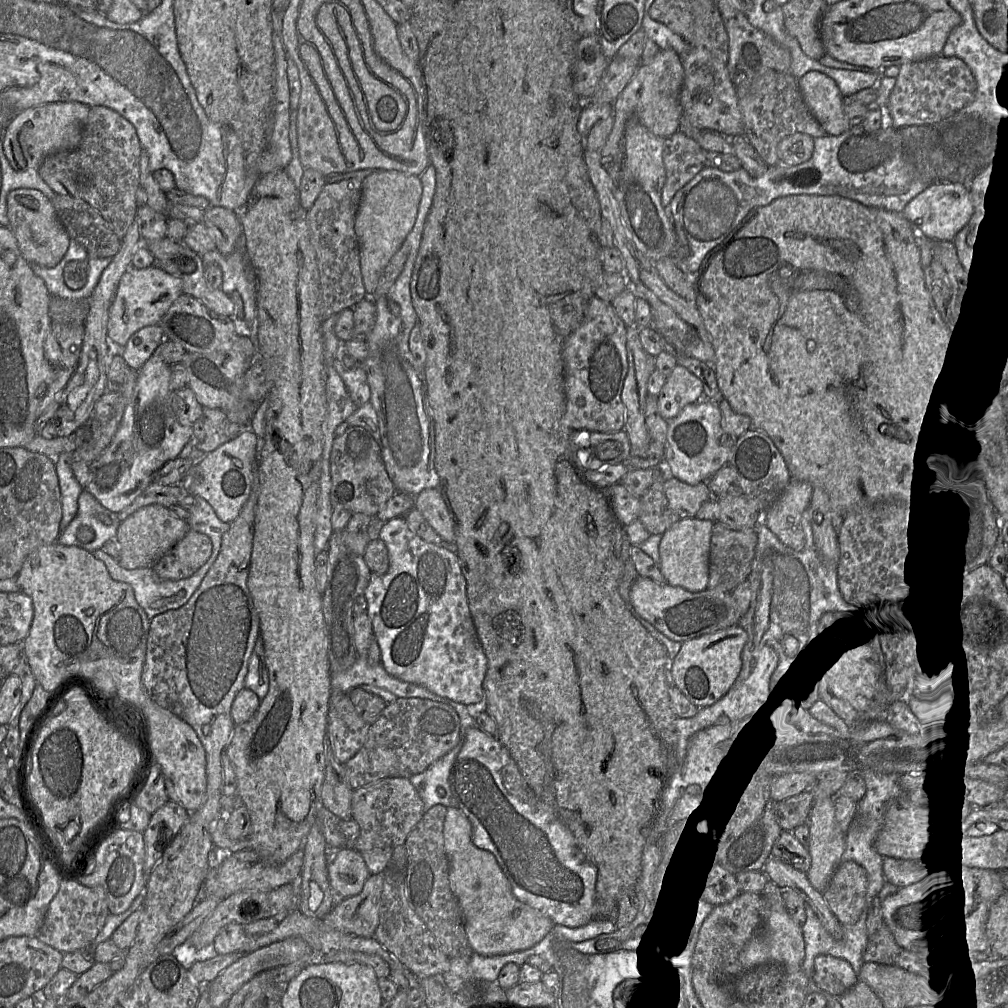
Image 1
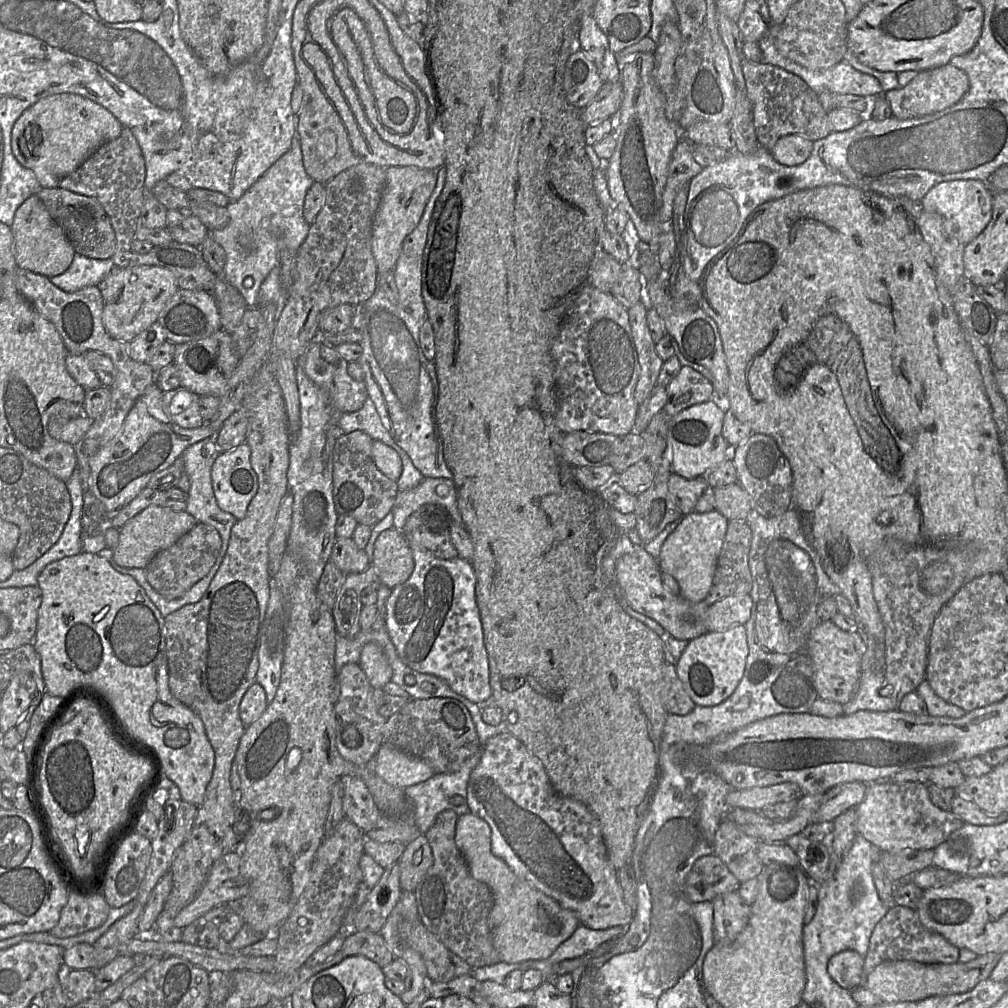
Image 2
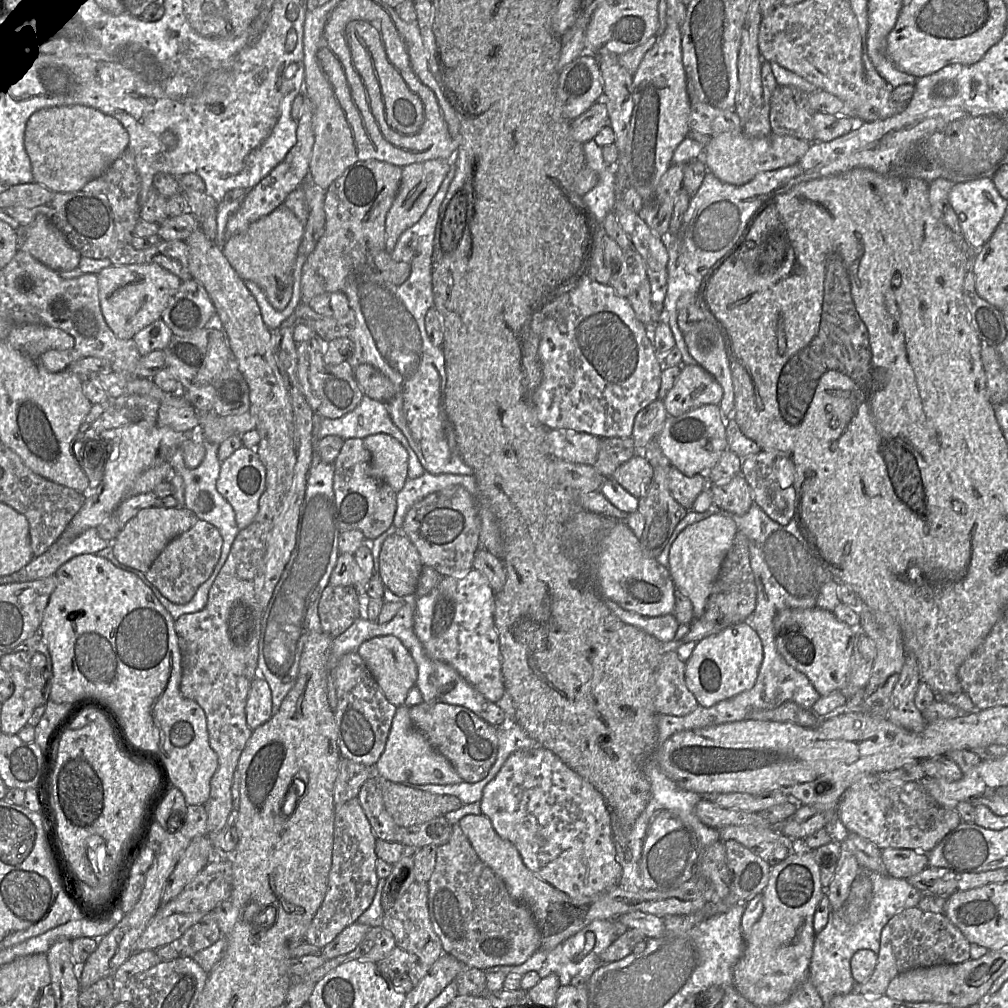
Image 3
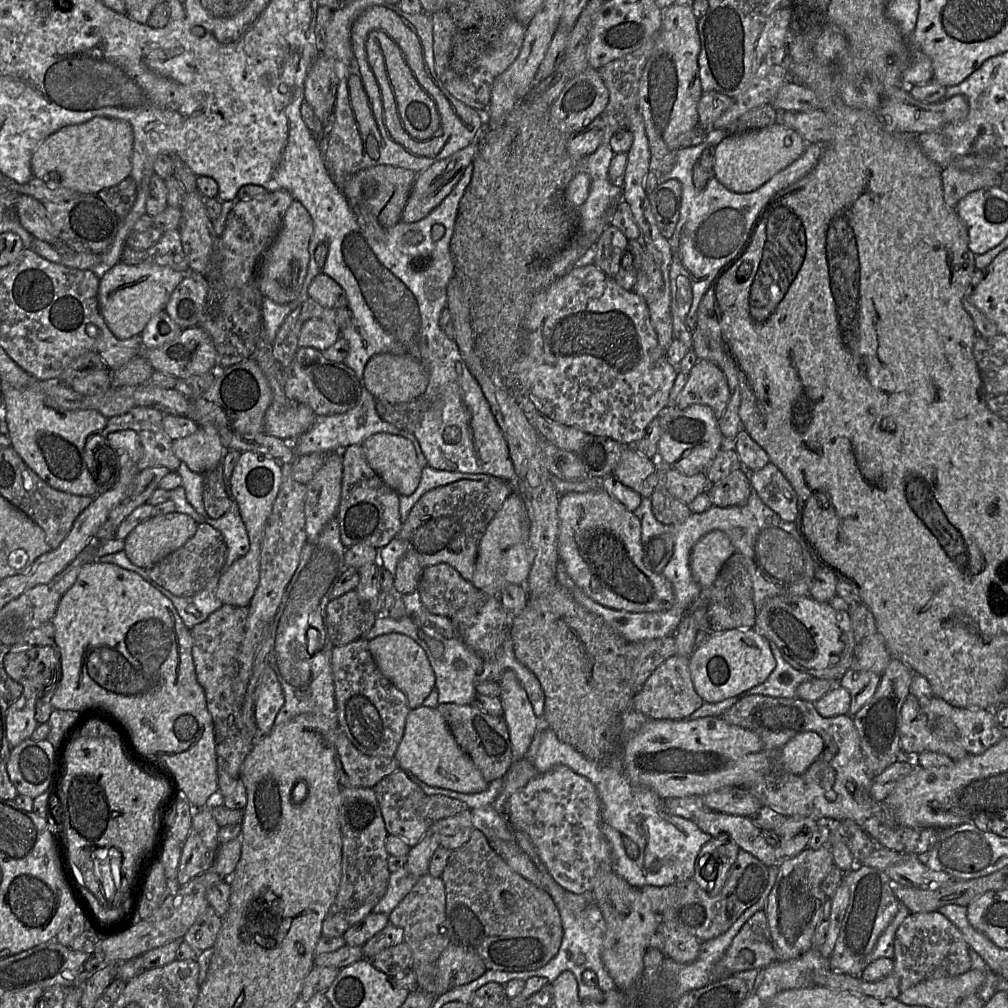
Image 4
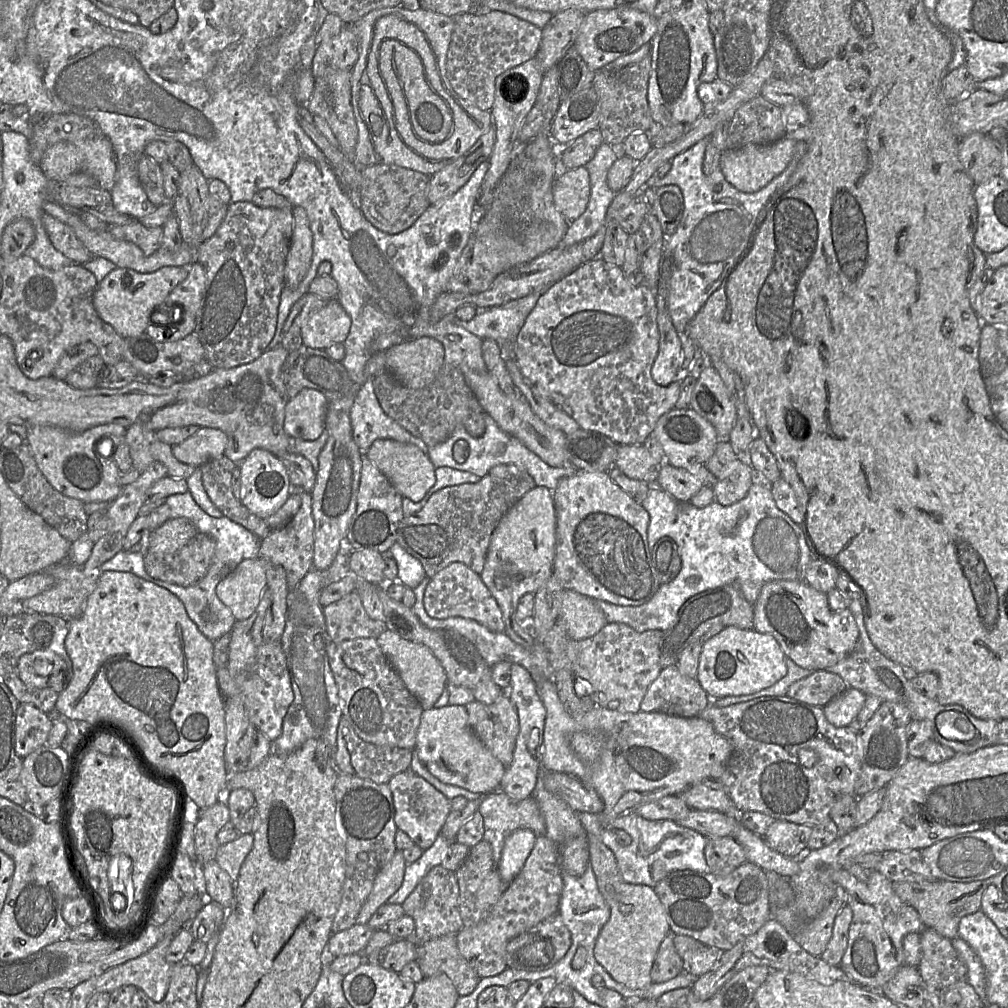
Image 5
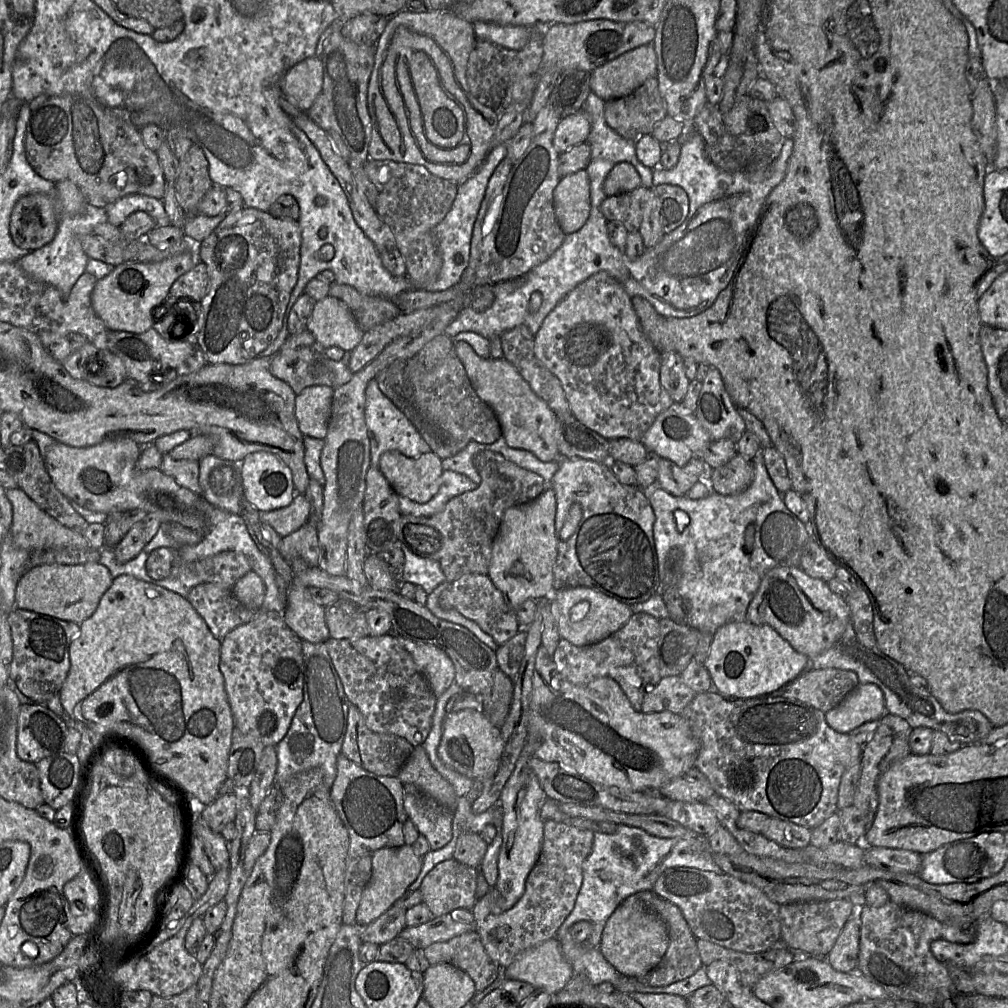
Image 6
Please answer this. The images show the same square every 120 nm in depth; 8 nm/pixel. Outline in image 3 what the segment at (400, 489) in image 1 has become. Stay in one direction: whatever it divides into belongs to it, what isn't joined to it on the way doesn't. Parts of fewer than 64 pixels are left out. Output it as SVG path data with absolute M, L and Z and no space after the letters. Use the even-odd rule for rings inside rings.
M451 162L451 168L444 178L442 184L440 185L437 193L431 200L428 208L426 209L423 216L420 218L420 220L414 224L412 227L408 228L405 232L401 234L401 236L398 239L398 242L392 252L388 252L388 256L390 259L392 259L395 262L403 262L407 263L410 266L410 273L407 279L400 285L396 285L392 282L390 282L388 279L385 279L379 271L373 268L372 265L368 262L364 266L358 266L357 273L349 280L348 284L344 288L344 293L348 298L349 305L351 309L355 312L356 317L356 324L353 332L350 335L351 341L354 343L354 353L352 357L347 360L347 362L355 369L360 364L370 364L377 368L381 373L383 373L385 376L387 376L395 386L397 386L398 393L395 397L393 397L391 400L386 402L387 409L389 412L389 415L393 421L393 423L401 430L405 438L407 439L410 447L415 451L420 463L422 464L423 468L426 472L432 473L432 474L455 474L455 475L472 475L473 470L471 467L469 467L460 457L459 453L457 451L452 451L448 440L446 438L446 433L444 427L450 426L450 423L447 421L444 411L443 411L443 404L444 404L444 392L445 392L445 385L446 385L446 368L445 368L445 358L444 353L441 347L434 346L425 329L425 316L430 308L434 307L434 297L433 297L433 289L432 289L432 255L433 255L433 248L434 248L434 237L435 237L435 229L436 224L439 216L439 209L440 206L446 196L446 193L449 189L449 186L455 176L455 167L452 165Z

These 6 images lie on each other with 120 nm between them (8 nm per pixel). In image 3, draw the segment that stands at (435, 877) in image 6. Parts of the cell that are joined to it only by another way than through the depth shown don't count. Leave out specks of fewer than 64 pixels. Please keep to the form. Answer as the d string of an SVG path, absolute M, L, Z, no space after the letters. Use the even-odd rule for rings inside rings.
M414 882L395 906L384 914L382 920L382 927L393 934L396 946L417 956L417 962L408 972L414 987L427 975L437 959L444 953L441 939L436 934L430 919L428 895L428 882Z

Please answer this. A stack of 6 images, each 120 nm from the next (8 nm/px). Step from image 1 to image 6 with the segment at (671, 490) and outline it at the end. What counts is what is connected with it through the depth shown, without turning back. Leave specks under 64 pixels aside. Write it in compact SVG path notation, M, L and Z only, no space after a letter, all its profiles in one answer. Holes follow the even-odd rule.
M660 458L657 485L674 496L686 496L700 480L709 475L708 465L700 458L692 458L685 466Z

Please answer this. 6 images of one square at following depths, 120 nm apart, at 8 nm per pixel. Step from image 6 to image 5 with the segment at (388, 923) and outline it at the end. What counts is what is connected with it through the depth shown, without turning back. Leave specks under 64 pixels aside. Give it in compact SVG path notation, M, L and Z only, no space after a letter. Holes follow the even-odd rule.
M355 924L349 929L331 935L327 943L327 956L334 958L348 954L363 953L376 932L366 924Z

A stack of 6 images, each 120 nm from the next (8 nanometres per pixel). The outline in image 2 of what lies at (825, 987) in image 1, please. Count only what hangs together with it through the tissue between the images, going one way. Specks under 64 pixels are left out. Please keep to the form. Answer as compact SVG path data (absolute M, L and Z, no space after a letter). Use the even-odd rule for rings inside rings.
M843 951L828 962L827 971L842 988L852 991L862 986L865 958L855 951Z

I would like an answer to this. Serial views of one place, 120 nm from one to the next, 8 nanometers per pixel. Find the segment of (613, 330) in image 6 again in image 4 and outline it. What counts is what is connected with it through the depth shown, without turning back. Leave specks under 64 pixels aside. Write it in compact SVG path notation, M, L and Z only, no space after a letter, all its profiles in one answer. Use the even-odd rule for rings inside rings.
M580 263L564 276L556 279L548 287L542 289L533 299L524 318L525 351L511 366L517 386L523 390L535 409L545 418L554 422L577 428L587 434L611 438L625 447L634 447L643 437L645 429L667 407L669 394L678 374L677 368L666 359L658 342L657 334L650 321L649 307L637 293L621 288L616 281L604 273L594 263Z

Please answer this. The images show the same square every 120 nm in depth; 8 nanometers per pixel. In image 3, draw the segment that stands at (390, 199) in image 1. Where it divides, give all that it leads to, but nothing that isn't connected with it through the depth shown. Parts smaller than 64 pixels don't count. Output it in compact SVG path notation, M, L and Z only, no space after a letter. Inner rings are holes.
M431 160L403 167L399 191L386 217L387 252L392 252L401 234L420 220L450 168L451 161L447 160Z

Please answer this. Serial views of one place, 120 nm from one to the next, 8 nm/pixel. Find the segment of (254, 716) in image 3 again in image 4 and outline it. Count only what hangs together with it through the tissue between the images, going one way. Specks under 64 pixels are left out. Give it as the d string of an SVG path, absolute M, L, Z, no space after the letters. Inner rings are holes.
M269 664L266 665L254 696L254 716L260 735L268 734L285 702L281 684Z

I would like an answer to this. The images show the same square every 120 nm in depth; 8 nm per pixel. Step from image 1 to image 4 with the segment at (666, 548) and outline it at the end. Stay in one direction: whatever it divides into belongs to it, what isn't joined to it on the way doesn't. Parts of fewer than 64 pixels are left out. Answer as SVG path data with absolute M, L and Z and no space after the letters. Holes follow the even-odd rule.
M713 530L704 535L694 545L690 556L694 580L702 589L712 586L734 553L735 548L725 532Z

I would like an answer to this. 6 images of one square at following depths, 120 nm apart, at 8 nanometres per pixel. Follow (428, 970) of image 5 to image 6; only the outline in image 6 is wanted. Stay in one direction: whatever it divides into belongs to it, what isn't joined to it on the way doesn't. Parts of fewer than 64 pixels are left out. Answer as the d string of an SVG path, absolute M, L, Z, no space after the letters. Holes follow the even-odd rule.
M475 931L458 935L445 942L434 943L423 950L430 966L448 963L466 972L474 981L476 993L491 985L502 969L487 954Z

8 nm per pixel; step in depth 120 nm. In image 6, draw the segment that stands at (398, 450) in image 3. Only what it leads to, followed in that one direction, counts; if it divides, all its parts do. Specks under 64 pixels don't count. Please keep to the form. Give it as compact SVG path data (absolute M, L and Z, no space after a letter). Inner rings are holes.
M396 450L380 456L379 469L398 496L417 503L425 503L437 493L444 470L442 459L432 451L414 458Z

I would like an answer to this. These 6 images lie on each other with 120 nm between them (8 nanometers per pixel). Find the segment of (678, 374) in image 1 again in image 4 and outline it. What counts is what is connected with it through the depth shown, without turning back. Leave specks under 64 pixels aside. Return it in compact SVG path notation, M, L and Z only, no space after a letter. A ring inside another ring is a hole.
M700 359L689 372L674 407L683 410L695 404L707 405L720 420L729 399L729 386L722 370L714 363Z

